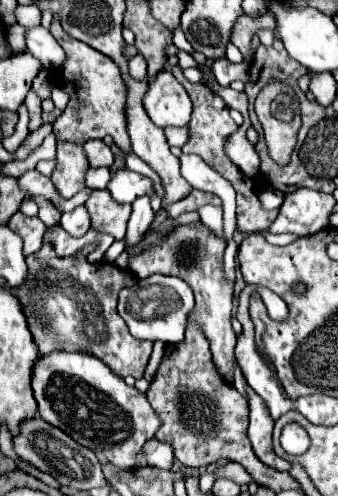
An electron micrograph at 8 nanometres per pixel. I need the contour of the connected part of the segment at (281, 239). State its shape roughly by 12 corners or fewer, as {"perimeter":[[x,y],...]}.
{"perimeter":[[271,234],[267,242],[285,246],[297,240],[295,234]]}

